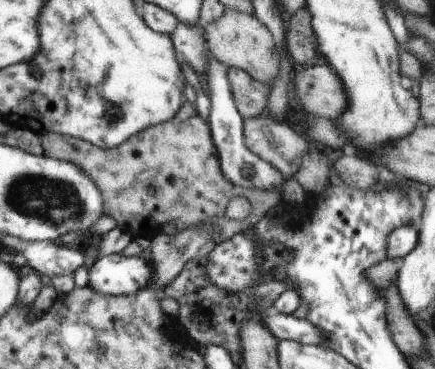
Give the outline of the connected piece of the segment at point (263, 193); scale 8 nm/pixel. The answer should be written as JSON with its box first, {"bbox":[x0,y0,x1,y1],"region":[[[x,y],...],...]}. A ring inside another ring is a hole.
{"bbox":[40,101,281,244],"region":[[[187,101],[178,113],[167,122],[134,134],[112,150],[84,151],[85,141],[74,141],[74,138],[69,137],[62,139],[66,151],[56,151],[54,132],[47,132],[40,137],[41,148],[46,156],[69,160],[88,171],[88,175],[100,183],[107,196],[108,216],[114,217],[118,227],[129,232],[136,241],[145,243],[154,239],[164,231],[164,227],[168,227],[168,223],[175,223],[178,231],[188,226],[202,225],[206,216],[210,216],[211,236],[219,244],[234,234],[252,228],[259,219],[264,218],[272,207],[281,202],[280,193],[231,184],[221,173],[208,123],[198,117],[194,107]],[[232,197],[248,200],[250,210],[243,219],[231,219],[224,215],[225,205]]]}

